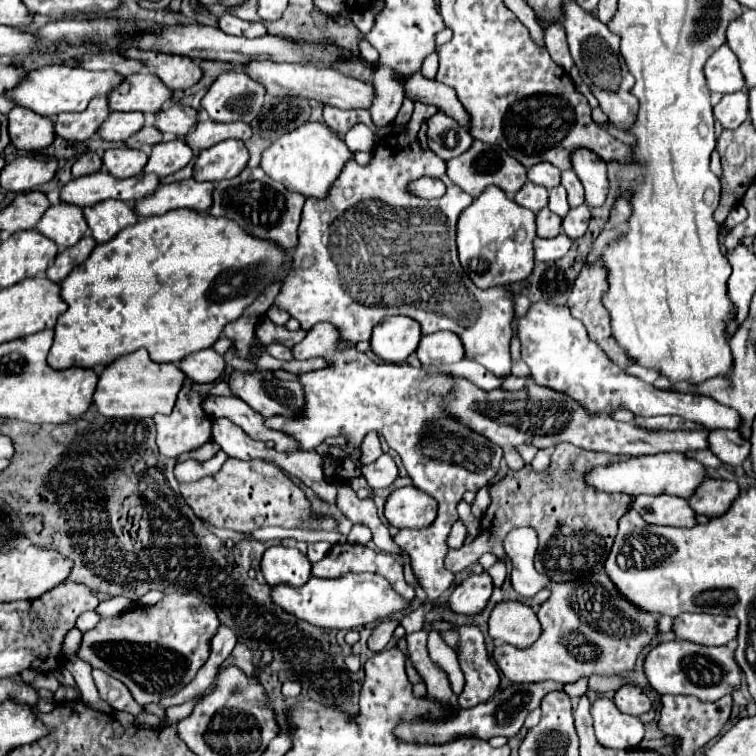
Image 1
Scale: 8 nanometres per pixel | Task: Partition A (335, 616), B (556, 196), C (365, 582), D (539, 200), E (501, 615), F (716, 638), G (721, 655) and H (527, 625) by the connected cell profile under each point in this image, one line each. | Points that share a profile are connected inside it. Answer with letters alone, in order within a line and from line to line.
A C
B
D
E H
F
G

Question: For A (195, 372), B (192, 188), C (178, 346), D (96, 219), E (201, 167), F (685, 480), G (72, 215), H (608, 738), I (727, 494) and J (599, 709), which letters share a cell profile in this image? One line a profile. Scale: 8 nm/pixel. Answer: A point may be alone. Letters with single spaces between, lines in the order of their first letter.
A
B
C
D
E
F
G
H J
I

